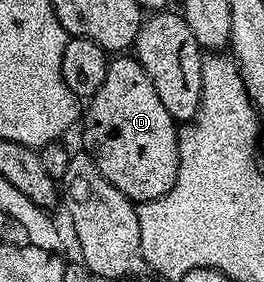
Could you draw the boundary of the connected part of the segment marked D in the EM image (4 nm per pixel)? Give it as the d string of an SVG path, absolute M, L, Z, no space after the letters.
M133 56L108 61L105 81L86 103L81 123L84 144L101 175L135 204L165 196L177 180L179 130L153 88L153 80Z

